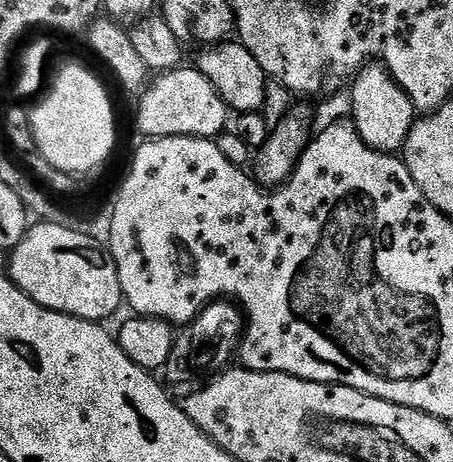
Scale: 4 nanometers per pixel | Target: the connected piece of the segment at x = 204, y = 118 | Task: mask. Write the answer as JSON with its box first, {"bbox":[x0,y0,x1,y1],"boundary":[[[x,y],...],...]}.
{"bbox":[138,67,228,139],"boundary":[[[179,67],[166,72],[159,72],[142,90],[138,101],[138,129],[146,139],[160,137],[208,137],[217,138],[221,129],[228,125],[228,110],[224,99],[216,91],[216,87],[202,74],[197,67]]]}

